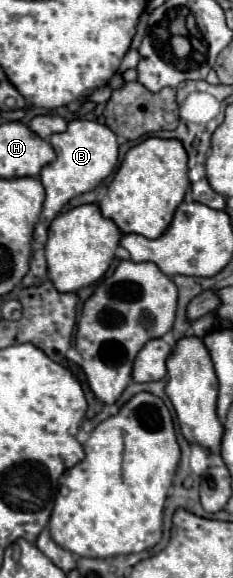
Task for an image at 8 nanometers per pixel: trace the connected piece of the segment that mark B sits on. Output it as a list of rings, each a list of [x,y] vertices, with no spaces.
[[[73,119],[67,123],[67,131],[65,133],[55,133],[51,135],[49,143],[53,145],[57,159],[49,165],[45,165],[41,169],[41,183],[45,185],[47,197],[43,203],[43,213],[41,213],[41,223],[35,225],[35,233],[33,239],[37,243],[45,243],[47,241],[47,227],[53,221],[53,217],[61,211],[61,207],[85,193],[95,189],[105,177],[111,175],[113,167],[117,165],[117,155],[119,155],[119,143],[117,143],[117,135],[107,127],[101,125],[97,121],[87,121],[87,119]]]

